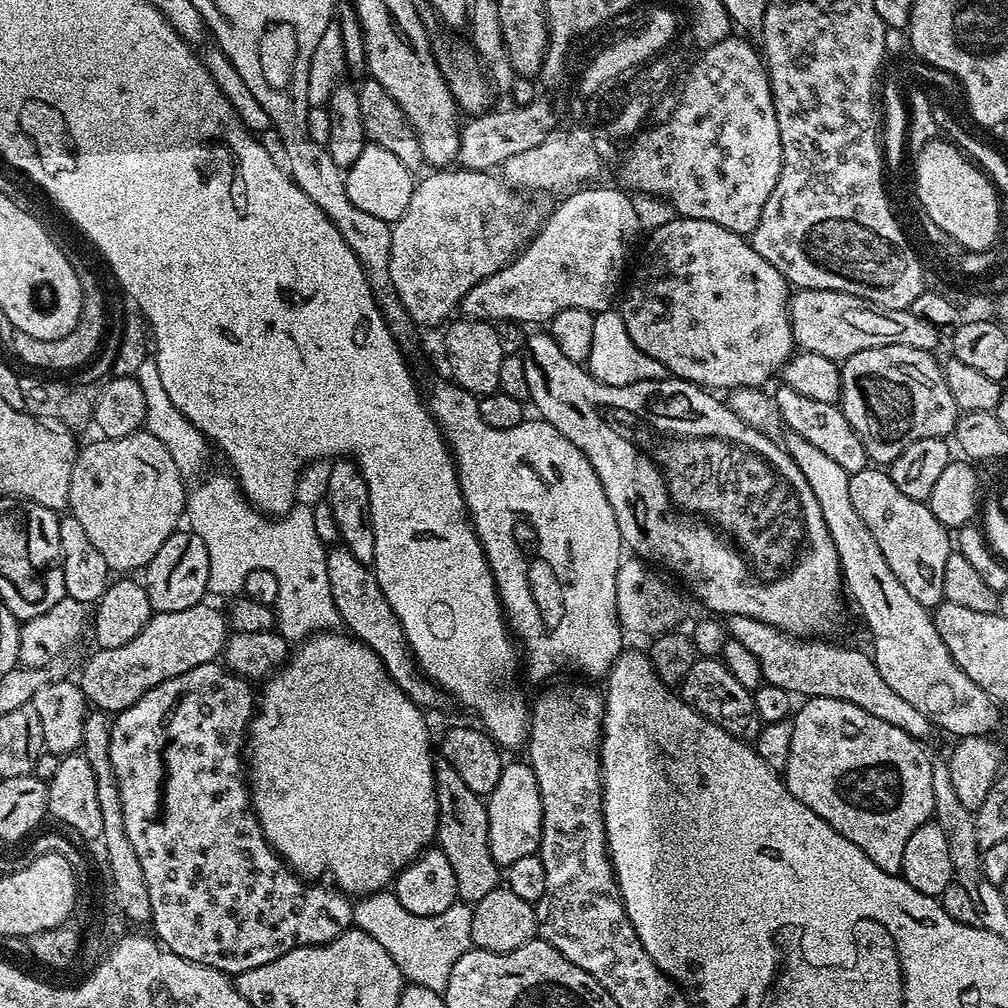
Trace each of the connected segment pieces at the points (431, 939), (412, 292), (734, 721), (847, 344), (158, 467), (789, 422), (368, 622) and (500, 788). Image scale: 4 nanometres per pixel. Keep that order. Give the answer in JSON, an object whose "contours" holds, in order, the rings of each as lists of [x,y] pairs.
{"contours":[[[[392,890],[371,892],[368,896],[359,897],[352,906],[355,928],[370,934],[374,942],[386,949],[386,954],[394,958],[394,966],[398,966],[405,981],[408,984],[426,986],[426,990],[438,993],[443,993],[450,982],[450,970],[454,970],[458,958],[462,958],[462,954],[466,954],[472,947],[471,917],[471,907],[463,902],[452,904],[450,910],[442,910],[442,914],[410,914],[410,910],[406,910],[406,906],[398,902],[396,893]]],[[[447,168],[437,169],[427,174],[426,178],[421,181],[419,179],[413,185],[409,205],[403,212],[402,218],[393,223],[390,250],[390,278],[392,285],[403,304],[403,308],[410,314],[413,323],[419,327],[420,325],[436,326],[442,321],[442,323],[445,323],[455,313],[455,310],[459,307],[461,301],[464,300],[466,294],[478,282],[489,277],[490,274],[496,273],[498,269],[504,267],[508,261],[513,259],[523,249],[524,245],[536,235],[546,218],[545,211],[541,210],[538,203],[530,202],[526,204],[525,200],[521,197],[523,195],[495,173],[489,171],[482,172],[476,169]]],[[[701,656],[696,659],[694,666],[686,670],[686,678],[678,685],[678,695],[681,700],[702,714],[710,722],[722,726],[726,734],[745,742],[755,741],[759,734],[762,721],[756,709],[756,698],[753,689],[742,686],[730,670],[726,670],[724,661],[714,656]]],[[[801,288],[793,291],[788,301],[788,317],[792,342],[797,349],[822,354],[822,358],[837,362],[849,360],[862,350],[874,350],[878,346],[914,346],[914,350],[935,353],[942,340],[942,333],[937,328],[909,309],[878,308],[869,300],[838,290]]],[[[139,430],[126,435],[126,437],[114,438],[113,440],[96,438],[93,444],[88,444],[85,448],[83,445],[77,451],[74,470],[70,478],[70,494],[68,495],[70,515],[78,518],[78,523],[86,529],[90,542],[94,542],[94,547],[100,551],[102,558],[106,558],[108,567],[113,573],[139,573],[148,565],[150,558],[154,558],[154,554],[158,554],[158,550],[162,550],[162,542],[166,542],[166,538],[170,538],[170,534],[181,527],[182,517],[186,512],[186,487],[184,488],[184,480],[180,477],[180,471],[182,471],[181,465],[176,464],[174,458],[170,458],[170,450],[166,450],[166,446],[162,446],[162,442],[158,442],[158,438],[154,438],[154,434],[150,434],[146,430]]],[[[783,386],[777,388],[777,392],[774,392],[776,412],[787,431],[802,434],[802,438],[806,438],[806,442],[811,442],[816,449],[822,450],[822,454],[827,454],[834,462],[838,462],[838,466],[842,466],[842,470],[846,470],[849,474],[869,467],[870,461],[866,450],[862,446],[858,434],[854,434],[850,422],[846,422],[844,412],[839,406],[830,402],[818,402],[814,398],[806,398],[806,394],[798,394],[798,390],[790,390]]],[[[332,546],[327,549],[328,561],[326,574],[330,574],[330,594],[334,598],[334,606],[340,615],[340,624],[355,639],[378,654],[382,666],[390,674],[393,682],[401,688],[421,710],[428,708],[444,708],[450,704],[450,697],[443,688],[432,683],[420,670],[412,650],[408,647],[408,639],[398,622],[398,614],[390,610],[390,602],[386,602],[386,594],[382,594],[382,586],[378,586],[375,571],[369,565],[358,562],[354,554],[343,546]]],[[[505,763],[498,786],[486,798],[488,806],[488,833],[490,854],[501,869],[507,870],[514,862],[539,853],[542,838],[542,794],[538,790],[538,778],[534,778],[531,764]]]]}

